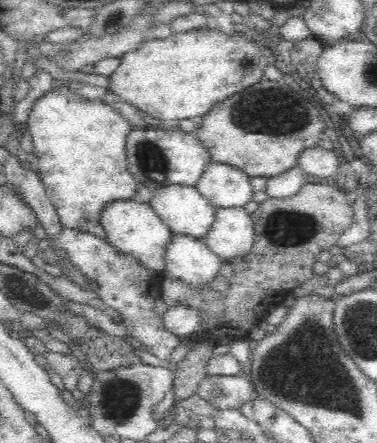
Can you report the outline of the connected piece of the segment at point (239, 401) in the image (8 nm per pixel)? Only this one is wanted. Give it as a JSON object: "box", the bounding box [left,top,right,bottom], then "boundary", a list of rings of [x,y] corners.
{"box":[196,374,253,409],"boundary":[[[246,374],[209,376],[199,385],[196,394],[217,409],[240,409],[250,400],[253,386]]]}

